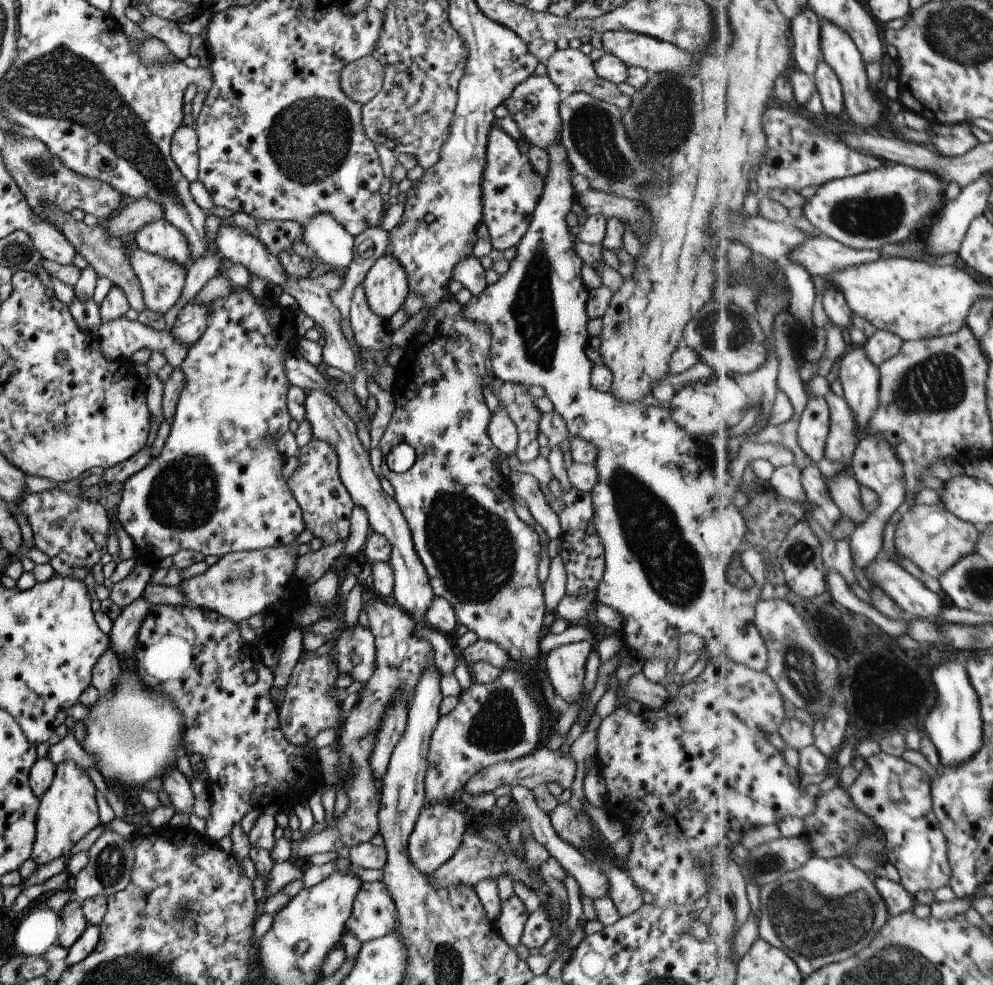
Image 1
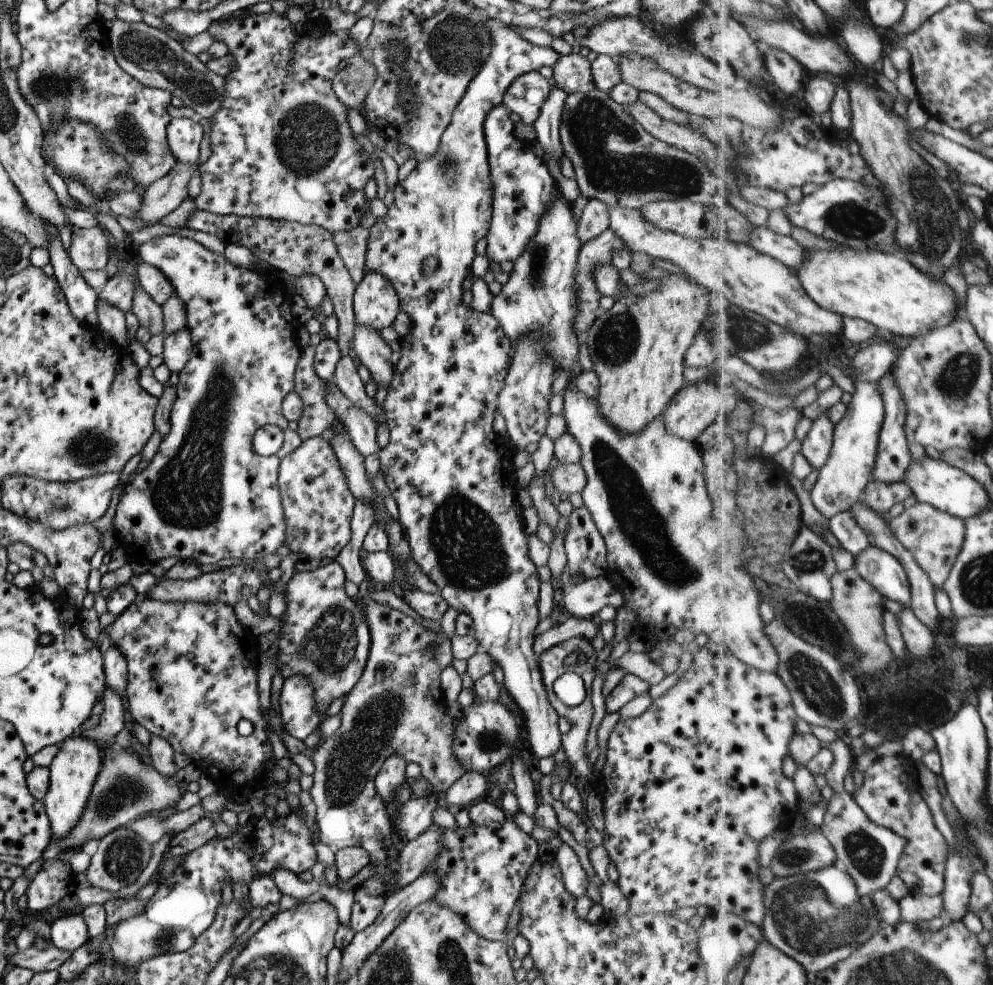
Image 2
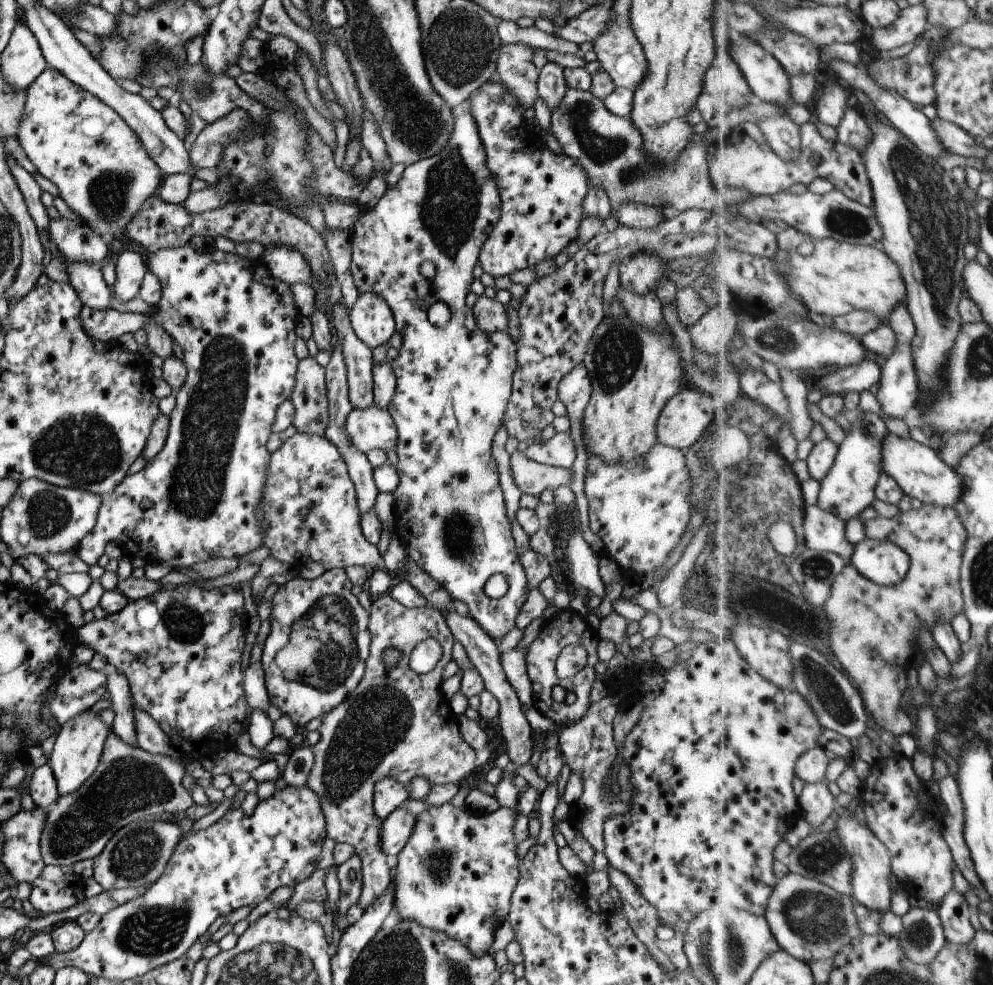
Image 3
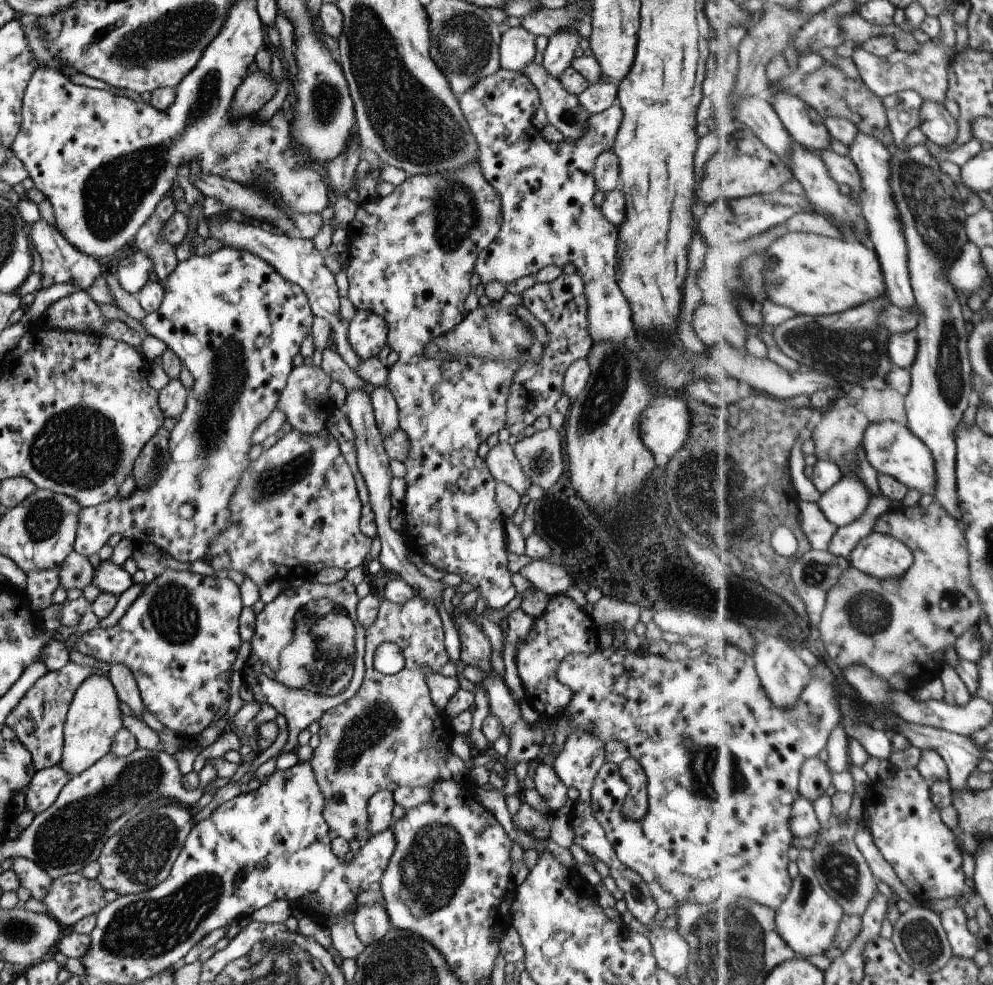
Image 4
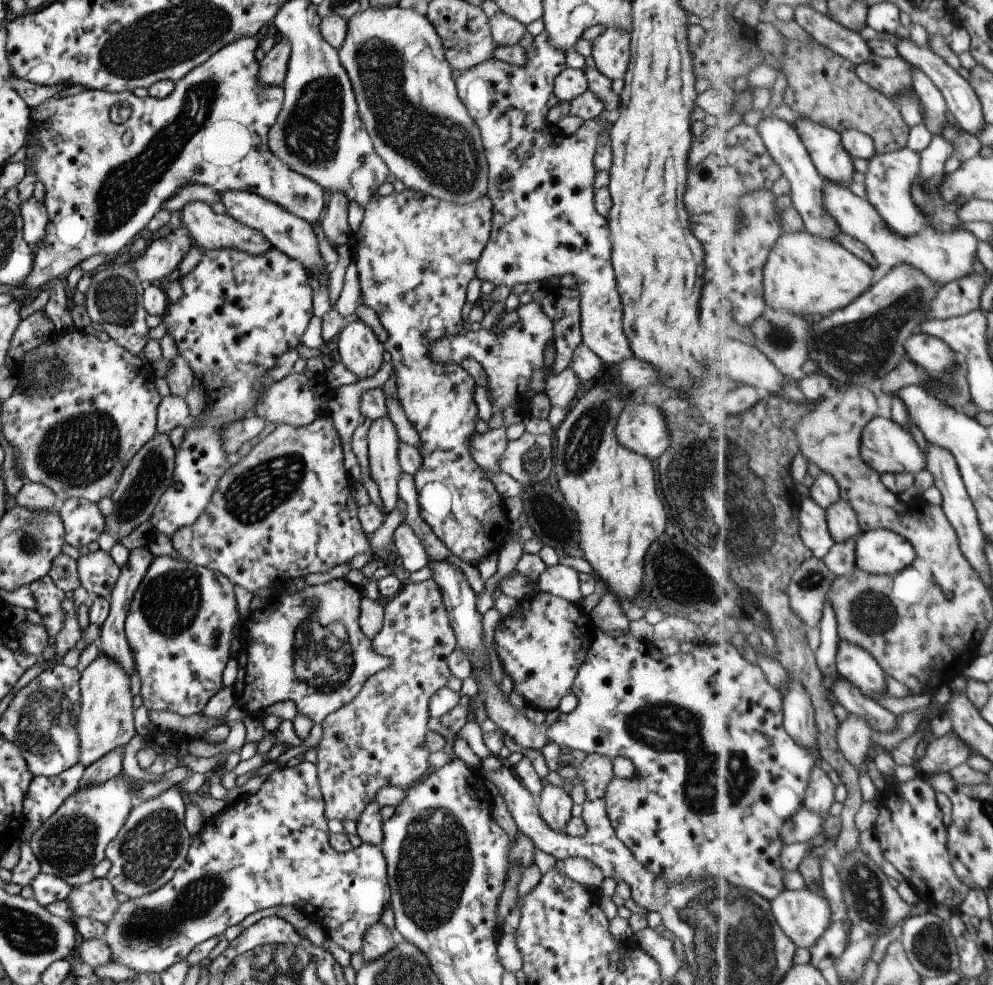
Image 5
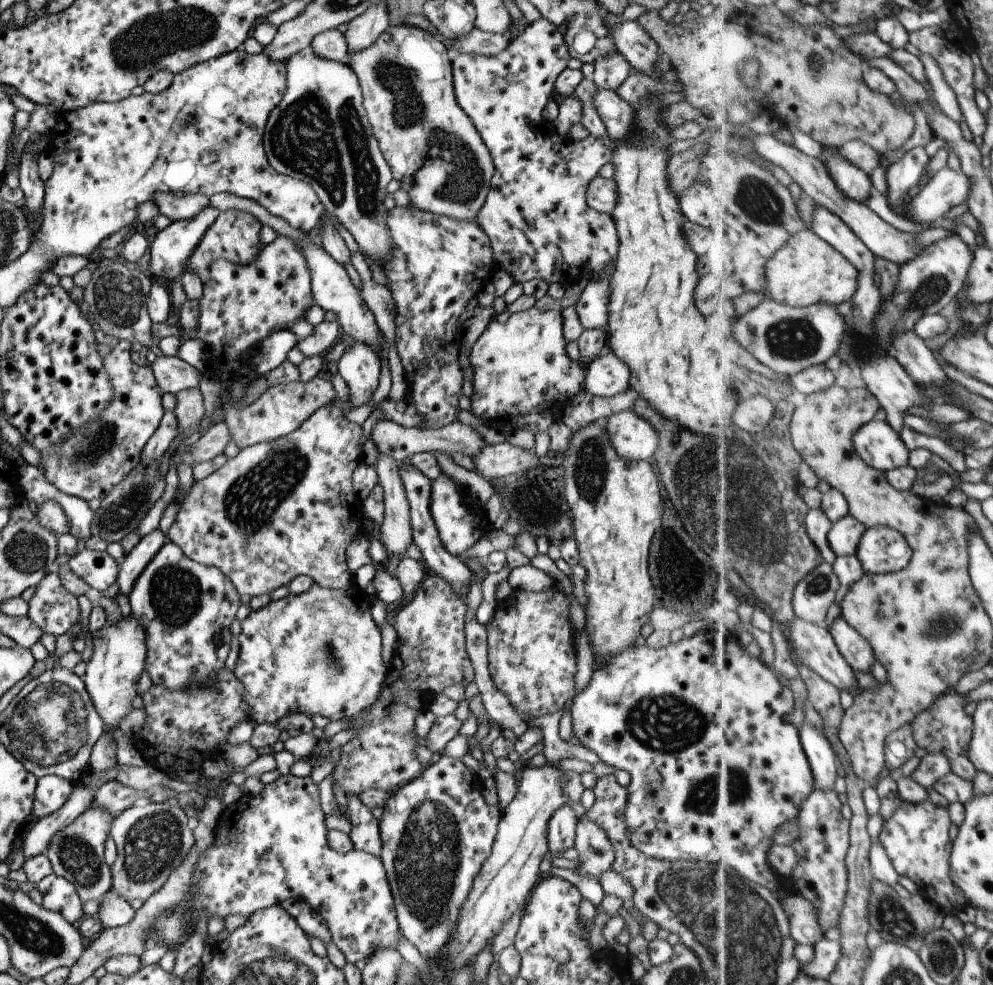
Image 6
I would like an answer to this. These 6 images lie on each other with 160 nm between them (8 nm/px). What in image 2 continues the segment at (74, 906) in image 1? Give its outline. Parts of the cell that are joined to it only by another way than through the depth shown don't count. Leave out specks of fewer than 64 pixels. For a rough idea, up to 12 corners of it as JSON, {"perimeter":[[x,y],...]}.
{"perimeter":[[82,916],[49,924],[48,943],[73,952],[88,940]]}

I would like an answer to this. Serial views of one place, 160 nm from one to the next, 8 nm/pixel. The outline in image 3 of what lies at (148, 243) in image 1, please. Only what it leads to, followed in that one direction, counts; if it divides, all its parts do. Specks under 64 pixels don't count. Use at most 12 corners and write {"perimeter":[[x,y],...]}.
{"perimeter":[[147,254],[181,347],[161,451],[75,555],[185,567],[261,548],[265,444],[299,313],[260,260]]}

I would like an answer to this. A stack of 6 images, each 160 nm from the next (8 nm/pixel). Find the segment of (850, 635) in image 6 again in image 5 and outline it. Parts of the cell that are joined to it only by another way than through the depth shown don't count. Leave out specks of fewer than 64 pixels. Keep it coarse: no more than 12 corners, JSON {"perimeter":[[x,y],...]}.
{"perimeter":[[840,639],[837,668],[865,696],[887,694],[884,668]]}

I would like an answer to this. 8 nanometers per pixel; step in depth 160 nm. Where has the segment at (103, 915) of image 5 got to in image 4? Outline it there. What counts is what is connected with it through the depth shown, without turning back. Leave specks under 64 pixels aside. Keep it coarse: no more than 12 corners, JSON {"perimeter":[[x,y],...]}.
{"perimeter":[[97,879],[51,880],[41,902],[62,928],[106,903]]}

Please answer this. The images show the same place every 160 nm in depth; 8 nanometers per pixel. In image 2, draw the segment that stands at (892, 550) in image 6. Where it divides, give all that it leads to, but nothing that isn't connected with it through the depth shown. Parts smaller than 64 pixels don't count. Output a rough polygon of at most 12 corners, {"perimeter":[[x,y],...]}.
{"perimeter":[[869,545],[857,572],[887,599],[909,608],[910,578],[900,560]]}

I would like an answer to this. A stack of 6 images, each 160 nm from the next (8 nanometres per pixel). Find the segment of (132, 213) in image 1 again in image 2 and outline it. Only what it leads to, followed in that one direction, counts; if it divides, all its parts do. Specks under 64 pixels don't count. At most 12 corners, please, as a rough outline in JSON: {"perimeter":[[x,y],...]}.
{"perimeter":[[176,161],[142,190],[137,223],[153,225],[187,196],[198,165]]}

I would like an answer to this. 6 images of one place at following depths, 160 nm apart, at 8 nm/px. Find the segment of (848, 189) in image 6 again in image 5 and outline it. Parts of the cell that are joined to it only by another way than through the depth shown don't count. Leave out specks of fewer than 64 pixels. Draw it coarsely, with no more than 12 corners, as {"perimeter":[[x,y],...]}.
{"perimeter":[[803,118],[795,126],[823,178],[851,184],[842,135]]}

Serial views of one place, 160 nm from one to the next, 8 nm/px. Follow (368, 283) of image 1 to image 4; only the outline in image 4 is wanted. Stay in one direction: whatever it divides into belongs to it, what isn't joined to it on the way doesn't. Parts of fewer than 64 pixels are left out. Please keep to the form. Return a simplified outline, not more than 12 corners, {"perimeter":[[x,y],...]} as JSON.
{"perimeter":[[357,310],[347,342],[360,362],[387,344],[384,318]]}

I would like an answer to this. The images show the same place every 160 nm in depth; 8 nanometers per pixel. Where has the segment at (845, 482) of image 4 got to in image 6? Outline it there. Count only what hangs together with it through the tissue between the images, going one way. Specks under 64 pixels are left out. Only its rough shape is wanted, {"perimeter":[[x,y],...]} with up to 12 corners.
{"perimeter":[[853,515],[834,523],[830,545],[838,556],[858,554],[868,529]]}

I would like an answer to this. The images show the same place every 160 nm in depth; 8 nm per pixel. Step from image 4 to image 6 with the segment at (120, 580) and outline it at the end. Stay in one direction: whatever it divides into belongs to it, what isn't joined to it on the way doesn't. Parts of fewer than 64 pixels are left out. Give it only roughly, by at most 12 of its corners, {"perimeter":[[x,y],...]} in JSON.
{"perimeter":[[82,549],[67,568],[95,590],[116,582],[105,551]]}

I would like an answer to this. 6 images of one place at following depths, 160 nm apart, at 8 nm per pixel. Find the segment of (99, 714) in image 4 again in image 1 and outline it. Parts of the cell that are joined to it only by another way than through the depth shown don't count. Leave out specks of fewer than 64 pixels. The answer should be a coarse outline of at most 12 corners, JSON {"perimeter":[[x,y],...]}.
{"perimeter":[[75,761],[54,765],[38,799],[30,858],[66,855],[99,823],[95,787]]}

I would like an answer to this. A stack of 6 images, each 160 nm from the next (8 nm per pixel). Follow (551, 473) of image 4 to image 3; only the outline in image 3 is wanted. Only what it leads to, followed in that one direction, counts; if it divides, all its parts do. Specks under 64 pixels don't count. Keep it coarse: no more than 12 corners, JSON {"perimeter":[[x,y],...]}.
{"perimeter":[[569,432],[530,442],[528,460],[570,469],[576,456]]}

